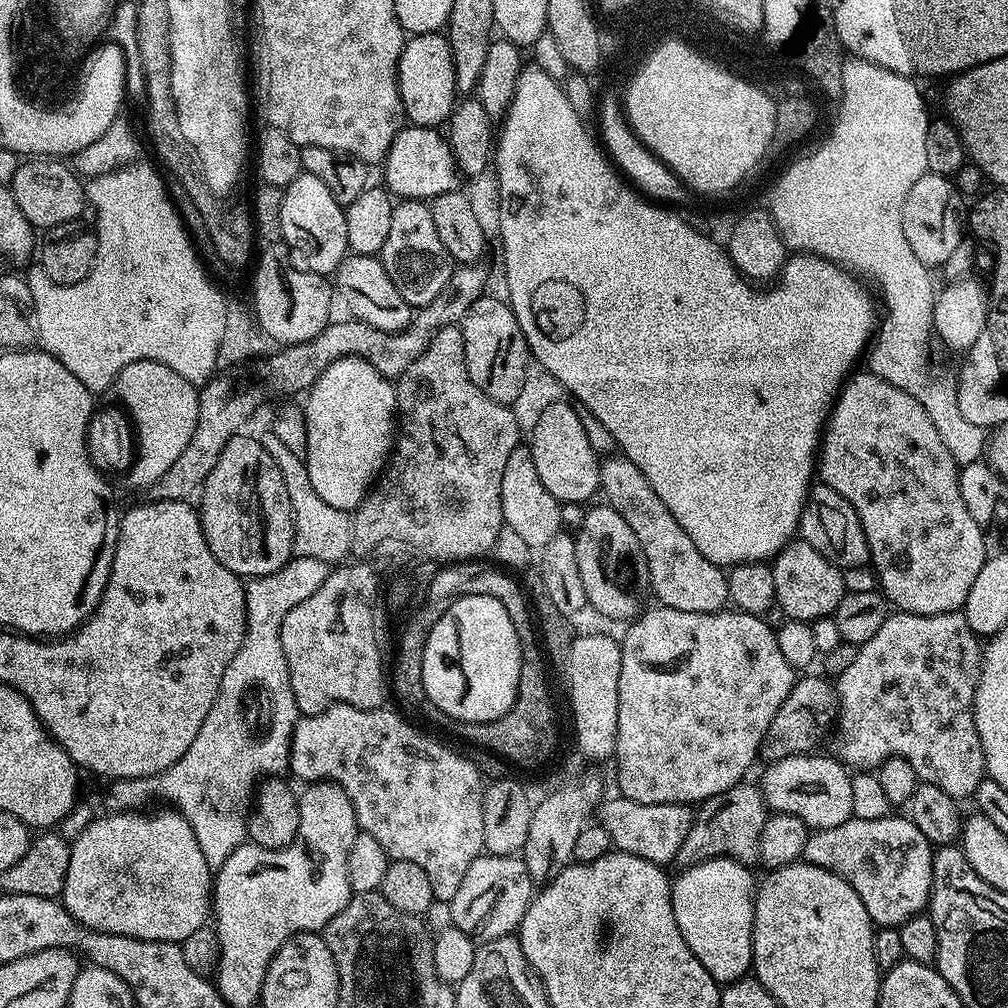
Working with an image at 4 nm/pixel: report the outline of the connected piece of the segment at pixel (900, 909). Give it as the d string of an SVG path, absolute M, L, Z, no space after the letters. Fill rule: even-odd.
M889 814L880 818L855 818L842 826L822 828L809 835L803 859L822 866L854 886L866 914L880 928L899 928L927 909L932 896L932 854L934 845L914 826L907 815Z

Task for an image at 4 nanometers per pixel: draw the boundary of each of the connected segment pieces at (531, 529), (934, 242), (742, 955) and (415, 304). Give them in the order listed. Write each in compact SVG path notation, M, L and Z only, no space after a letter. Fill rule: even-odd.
M518 446L510 450L510 459L502 469L502 514L506 527L520 535L528 548L539 550L562 530L560 507L560 501L550 494L550 490L546 490L546 486L542 486L542 478L538 478L531 447Z
M927 171L922 178L918 178L918 182L914 182L910 194L906 194L906 202L902 202L902 231L906 234L906 242L910 242L910 250L918 254L918 262L922 262L929 270L943 266L958 242L966 236L966 204L964 208L964 200L952 183L949 177Z
M717 856L714 860L703 860L701 864L690 864L683 869L680 877L672 880L672 905L674 922L686 938L686 946L706 966L706 970L716 979L717 985L732 984L749 975L752 966L752 923L756 913L757 877L752 877L753 869L726 856Z
M401 199L394 207L394 218L390 218L390 234L386 246L382 246L380 261L386 266L386 274L398 286L398 294L406 298L413 309L425 308L438 294L442 286L450 282L454 271L452 255L446 250L438 229L434 227L434 214L424 200Z

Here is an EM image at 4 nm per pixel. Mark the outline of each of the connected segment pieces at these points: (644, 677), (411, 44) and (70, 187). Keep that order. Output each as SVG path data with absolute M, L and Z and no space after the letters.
M663 606L649 607L641 611L635 620L627 625L628 633L622 636L620 653L622 670L618 674L618 734L616 735L616 784L620 787L619 795L636 803L680 803L691 806L699 805L711 796L722 794L745 779L748 767L761 755L762 745L768 734L768 727L774 722L774 714L786 702L790 690L798 679L797 669L786 662L778 647L776 628L768 625L767 619L735 610L719 612L691 612L674 610Z
M443 31L418 32L405 39L402 58L398 62L398 88L409 125L434 129L447 125L452 109L458 103L458 93L454 82L454 58Z
M28 158L18 166L11 182L11 190L22 214L33 229L51 230L59 224L70 224L81 219L86 212L86 188L81 177L60 158Z

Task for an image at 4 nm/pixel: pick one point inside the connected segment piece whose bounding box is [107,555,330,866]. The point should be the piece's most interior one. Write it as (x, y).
(219, 816)

